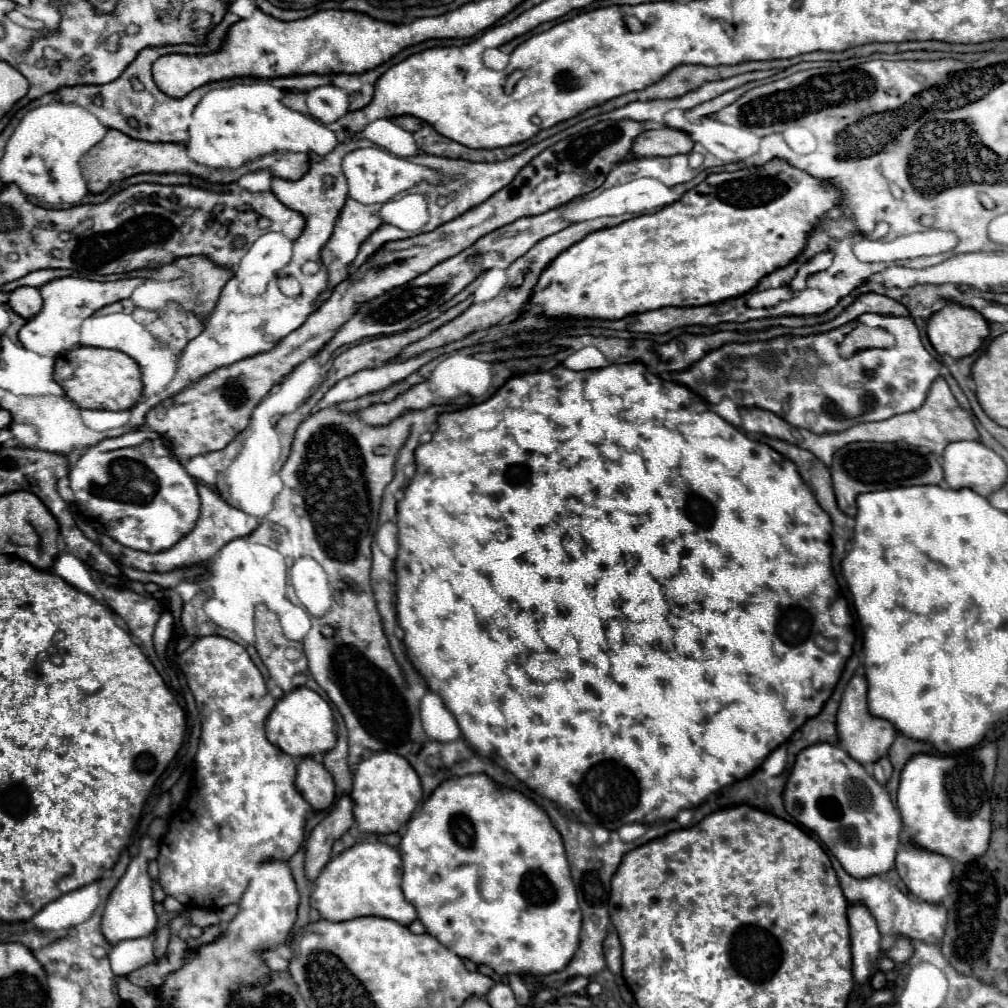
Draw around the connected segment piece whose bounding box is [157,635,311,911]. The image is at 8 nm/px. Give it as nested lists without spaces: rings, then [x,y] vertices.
[[[199,637],[181,657],[181,669],[197,701],[201,715],[201,737],[195,755],[195,789],[187,807],[173,815],[167,835],[159,849],[159,883],[163,891],[185,907],[203,907],[219,911],[225,905],[239,903],[251,873],[263,857],[291,857],[301,841],[305,815],[311,805],[295,789],[295,761],[265,737],[265,719],[275,699],[267,691],[265,679],[253,665],[247,651],[225,637]]]

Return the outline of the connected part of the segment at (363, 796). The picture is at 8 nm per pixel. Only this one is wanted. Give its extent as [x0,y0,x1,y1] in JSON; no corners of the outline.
[350,751,423,835]

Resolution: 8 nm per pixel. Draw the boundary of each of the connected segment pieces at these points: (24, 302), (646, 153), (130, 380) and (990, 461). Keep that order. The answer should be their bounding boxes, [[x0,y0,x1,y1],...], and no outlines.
[[9,287,43,319],[631,127,693,157],[53,347,143,409],[943,441,1007,497]]

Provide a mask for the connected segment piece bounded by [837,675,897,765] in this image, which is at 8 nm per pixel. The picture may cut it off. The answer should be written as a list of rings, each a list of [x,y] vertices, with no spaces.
[[[855,675],[843,693],[841,707],[837,713],[837,735],[839,735],[839,745],[847,749],[851,757],[855,757],[861,765],[865,763],[875,763],[879,757],[885,757],[893,739],[895,739],[895,727],[887,719],[873,717],[867,709],[867,679],[863,675]]]

